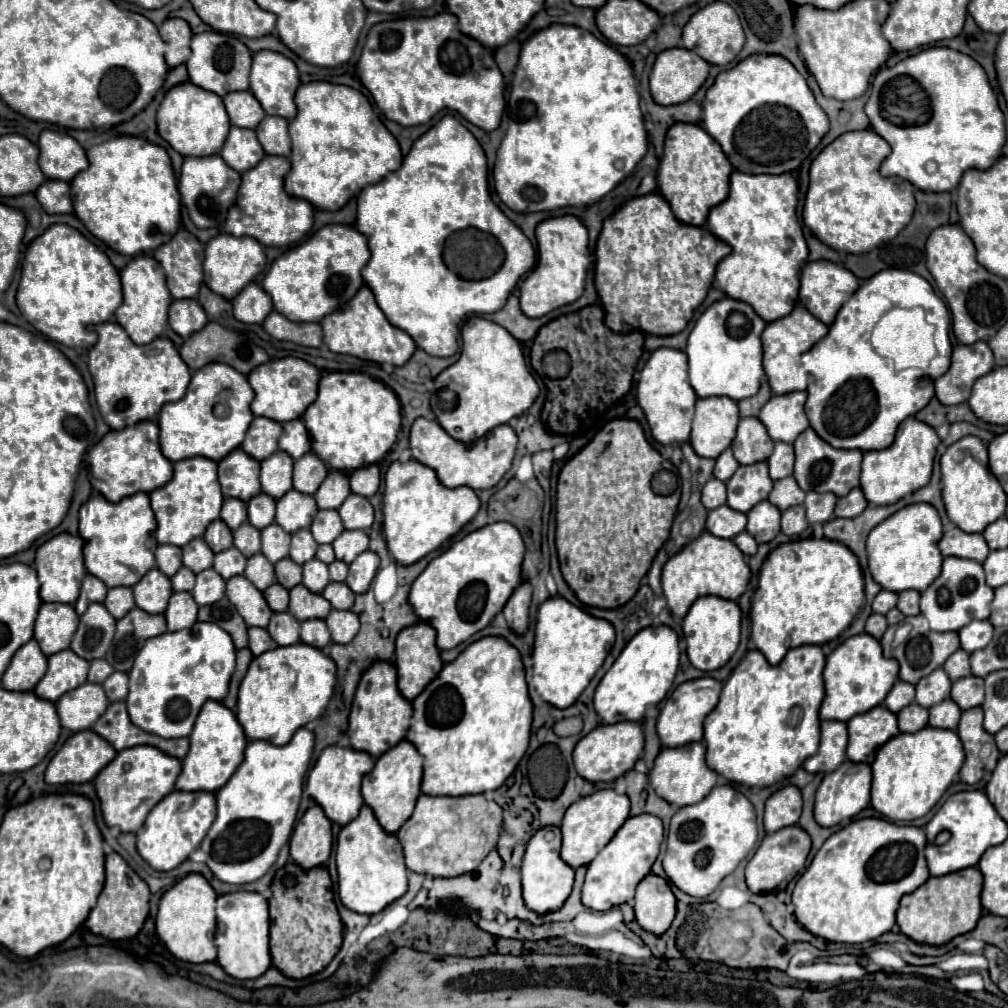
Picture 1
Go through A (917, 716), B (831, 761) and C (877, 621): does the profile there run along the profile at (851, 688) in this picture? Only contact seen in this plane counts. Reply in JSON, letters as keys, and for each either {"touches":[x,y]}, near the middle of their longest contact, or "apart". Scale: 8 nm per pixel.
{"A":"apart","B":{"touches":[833,720]},"C":{"touches":[872,635]}}

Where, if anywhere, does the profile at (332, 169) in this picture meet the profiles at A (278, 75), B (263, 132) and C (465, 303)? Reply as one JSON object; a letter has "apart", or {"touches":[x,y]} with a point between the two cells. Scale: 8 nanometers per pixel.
{"A":{"touches":[295,104]},"B":{"touches":[289,139]},"C":{"touches":[382,179]}}

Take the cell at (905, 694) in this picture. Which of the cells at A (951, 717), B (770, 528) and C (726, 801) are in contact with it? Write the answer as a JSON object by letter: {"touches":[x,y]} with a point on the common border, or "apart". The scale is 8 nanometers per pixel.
{"A":"apart","B":"apart","C":"apart"}

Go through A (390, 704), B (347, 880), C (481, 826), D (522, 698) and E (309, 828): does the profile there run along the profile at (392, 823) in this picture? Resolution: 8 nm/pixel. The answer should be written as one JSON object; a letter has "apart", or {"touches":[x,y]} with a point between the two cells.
{"A":{"touches":[389,748]},"B":{"touches":[378,820]},"C":{"touches":[410,815]},"D":{"touches":[422,762]},"E":"apart"}

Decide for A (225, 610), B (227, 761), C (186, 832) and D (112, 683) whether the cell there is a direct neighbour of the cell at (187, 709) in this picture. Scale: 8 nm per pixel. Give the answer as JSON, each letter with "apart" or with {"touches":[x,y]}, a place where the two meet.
{"A":{"touches":[220,628]},"B":{"touches":[199,712]},"C":"apart","D":{"touches":[128,687]}}

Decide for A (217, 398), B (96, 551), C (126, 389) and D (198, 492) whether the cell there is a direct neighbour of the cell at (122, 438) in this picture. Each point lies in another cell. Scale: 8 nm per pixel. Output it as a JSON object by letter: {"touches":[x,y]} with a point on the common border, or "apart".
{"A":{"touches":[160,447]},"B":{"touches":[121,498]},"C":{"touches":[133,424]},"D":{"touches":[166,483]}}

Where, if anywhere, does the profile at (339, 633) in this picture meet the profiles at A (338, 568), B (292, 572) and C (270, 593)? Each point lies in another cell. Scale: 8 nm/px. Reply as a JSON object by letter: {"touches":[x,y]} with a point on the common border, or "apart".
{"A":"apart","B":"apart","C":"apart"}

